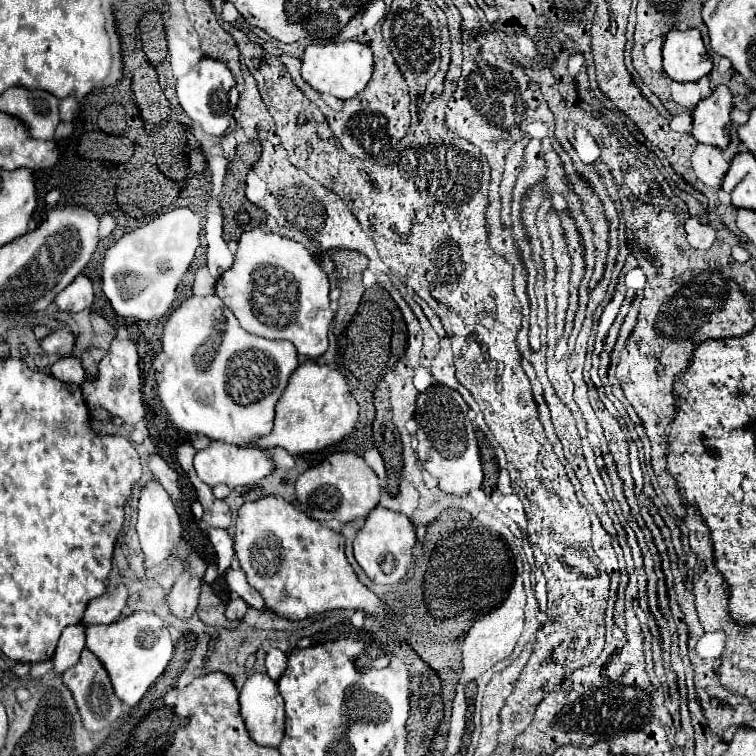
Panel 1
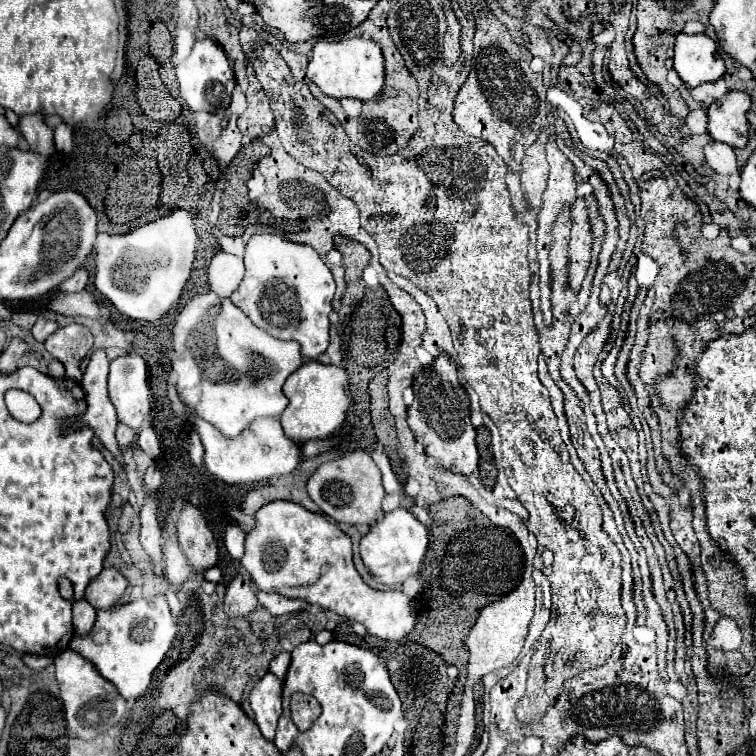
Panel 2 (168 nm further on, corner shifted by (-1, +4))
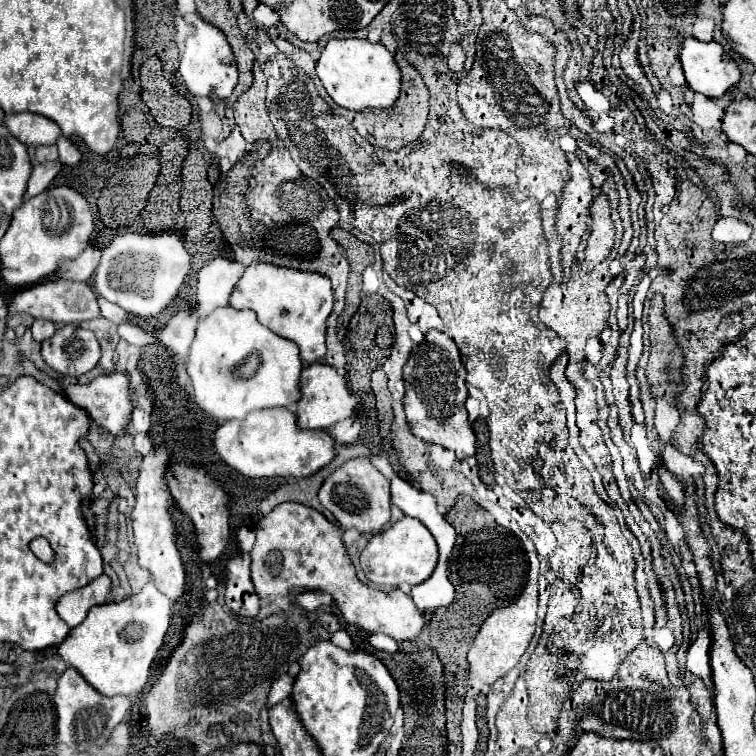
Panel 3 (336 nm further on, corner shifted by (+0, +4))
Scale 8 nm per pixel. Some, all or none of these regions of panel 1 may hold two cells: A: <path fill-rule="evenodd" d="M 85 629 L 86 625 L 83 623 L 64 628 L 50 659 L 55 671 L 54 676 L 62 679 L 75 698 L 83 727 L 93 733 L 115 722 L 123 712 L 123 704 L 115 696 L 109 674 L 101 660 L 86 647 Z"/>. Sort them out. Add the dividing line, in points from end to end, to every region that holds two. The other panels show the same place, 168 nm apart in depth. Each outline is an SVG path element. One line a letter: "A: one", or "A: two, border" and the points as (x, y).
A: two, border (85, 646), (80, 652), (79, 659), (61, 677)

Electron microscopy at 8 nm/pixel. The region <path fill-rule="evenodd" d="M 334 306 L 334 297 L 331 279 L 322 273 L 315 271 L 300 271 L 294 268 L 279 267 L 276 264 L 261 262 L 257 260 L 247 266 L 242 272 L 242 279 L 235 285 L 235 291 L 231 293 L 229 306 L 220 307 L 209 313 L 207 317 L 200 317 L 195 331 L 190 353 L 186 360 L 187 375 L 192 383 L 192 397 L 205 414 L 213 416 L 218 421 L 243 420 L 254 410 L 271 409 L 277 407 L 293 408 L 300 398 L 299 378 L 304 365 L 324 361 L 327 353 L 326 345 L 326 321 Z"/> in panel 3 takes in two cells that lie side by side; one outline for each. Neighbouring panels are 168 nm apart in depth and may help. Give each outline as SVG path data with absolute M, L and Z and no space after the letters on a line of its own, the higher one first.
M257 260L242 272L229 305L255 312L259 323L299 346L304 365L324 361L327 353L326 321L334 306L331 279L315 271L300 271Z
M229 305L215 309L207 317L200 317L186 366L194 403L218 421L243 420L254 410L293 408L300 398L298 385L304 363L301 361L299 346L271 332L259 323L255 312L249 309L236 310Z

